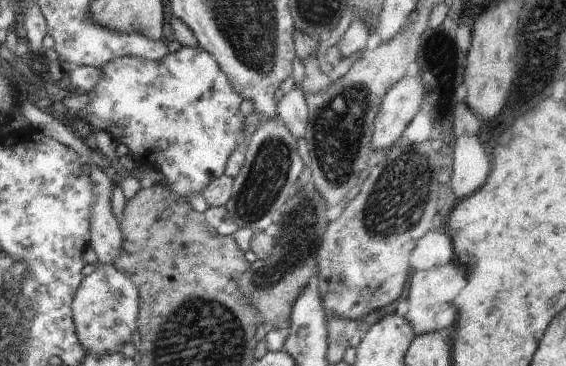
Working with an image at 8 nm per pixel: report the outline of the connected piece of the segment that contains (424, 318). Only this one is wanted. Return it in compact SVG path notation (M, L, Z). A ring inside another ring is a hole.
M452 262L441 267L412 274L407 296L409 308L405 314L405 319L413 328L415 338L424 333L444 330L454 322L454 314L456 314L454 298L462 292L464 286L466 286L464 272L462 272L462 268L454 266Z

